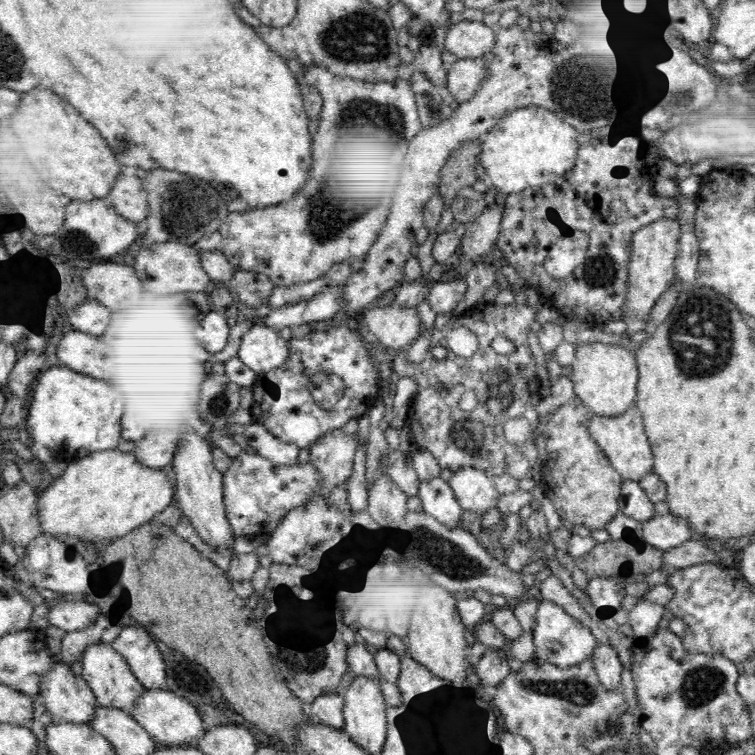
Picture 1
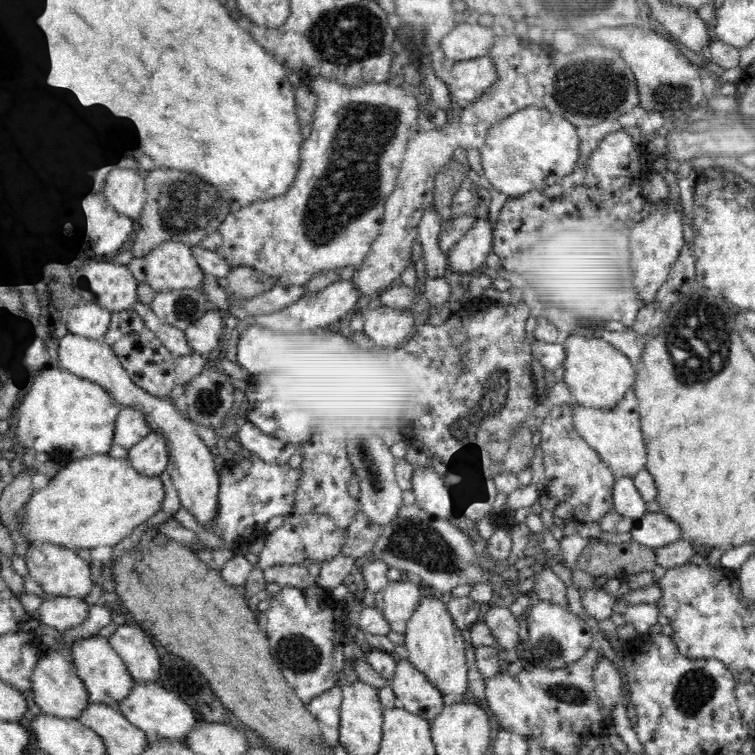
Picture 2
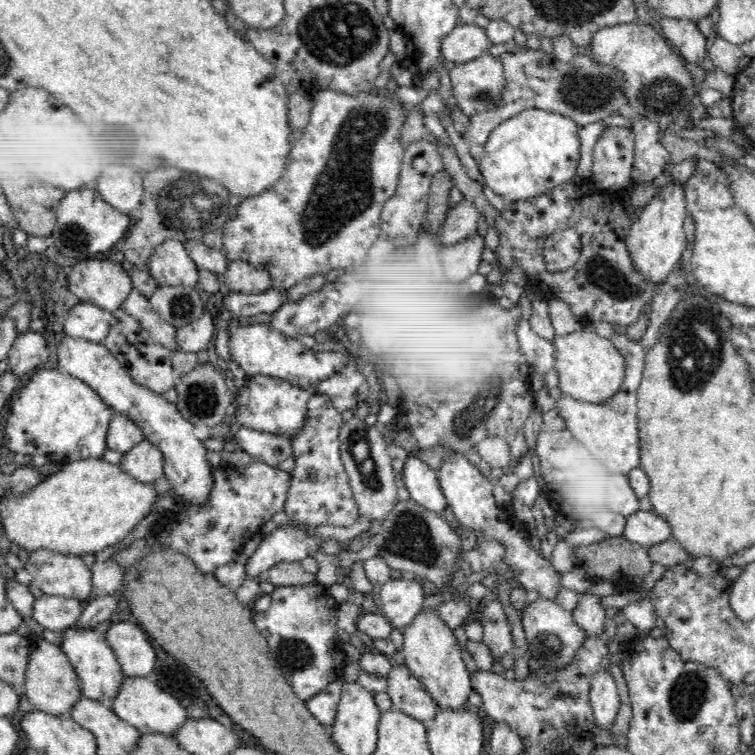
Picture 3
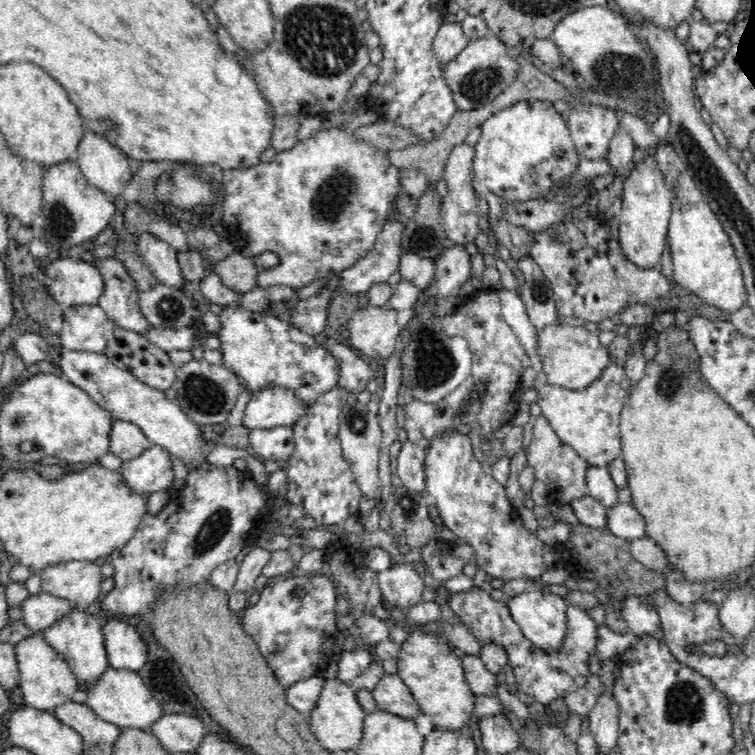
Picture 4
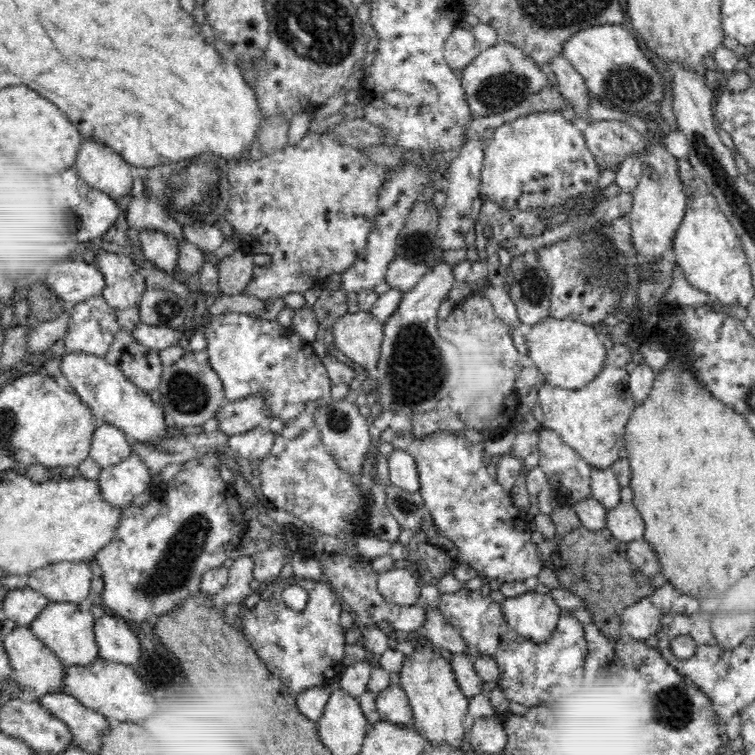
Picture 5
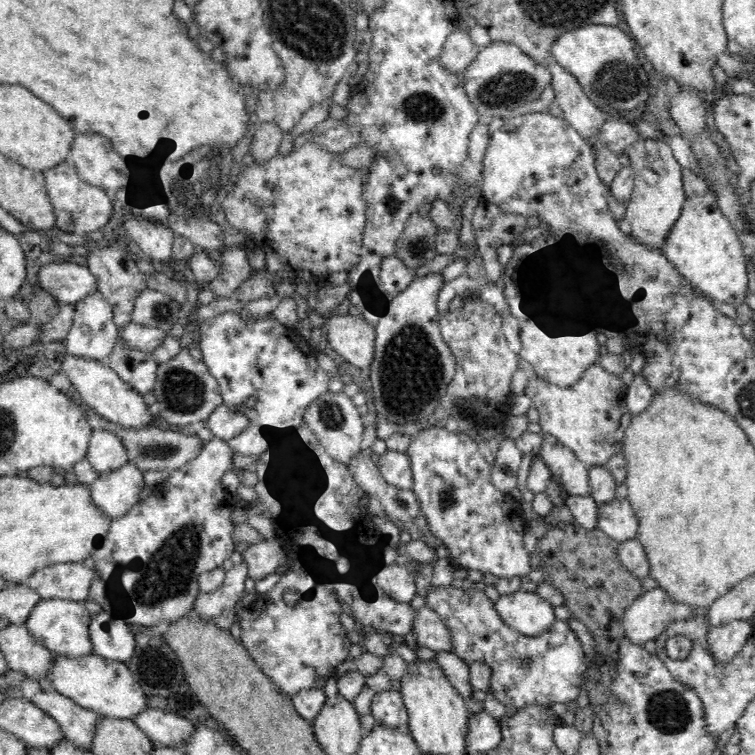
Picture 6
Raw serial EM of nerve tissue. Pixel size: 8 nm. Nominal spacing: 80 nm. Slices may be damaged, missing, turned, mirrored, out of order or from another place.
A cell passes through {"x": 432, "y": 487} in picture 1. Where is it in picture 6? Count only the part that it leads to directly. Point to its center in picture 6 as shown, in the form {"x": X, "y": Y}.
{"x": 395, "y": 467}

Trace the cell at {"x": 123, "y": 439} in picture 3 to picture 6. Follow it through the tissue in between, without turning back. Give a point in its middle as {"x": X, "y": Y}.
{"x": 106, "y": 454}

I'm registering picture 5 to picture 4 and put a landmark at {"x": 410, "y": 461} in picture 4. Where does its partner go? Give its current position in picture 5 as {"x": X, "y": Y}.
{"x": 408, "y": 467}

